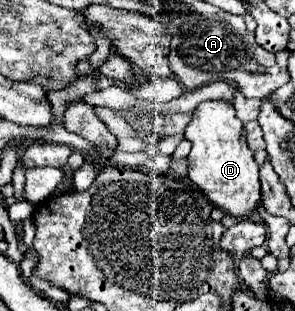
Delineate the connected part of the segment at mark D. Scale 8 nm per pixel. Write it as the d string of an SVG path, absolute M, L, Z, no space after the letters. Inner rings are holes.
M222 100L202 102L186 126L186 138L192 142L188 178L208 196L208 200L224 214L246 220L258 212L260 206L260 178L254 152L242 140L242 122L236 118L232 104Z

